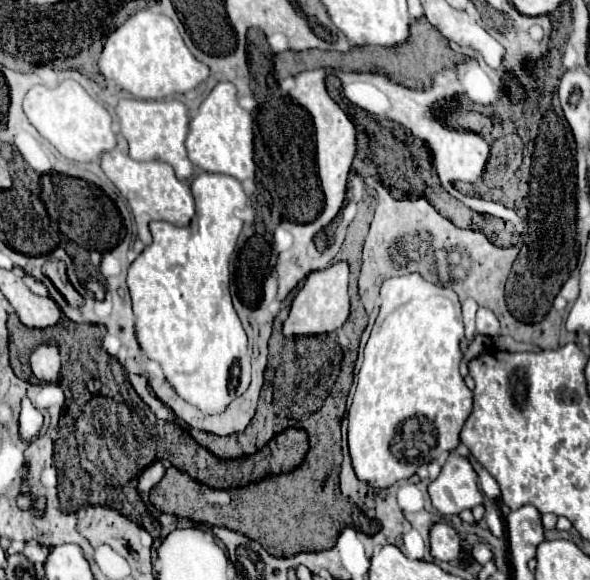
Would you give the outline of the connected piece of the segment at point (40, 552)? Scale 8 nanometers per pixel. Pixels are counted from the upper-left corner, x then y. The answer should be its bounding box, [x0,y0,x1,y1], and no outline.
[24,542,48,564]

